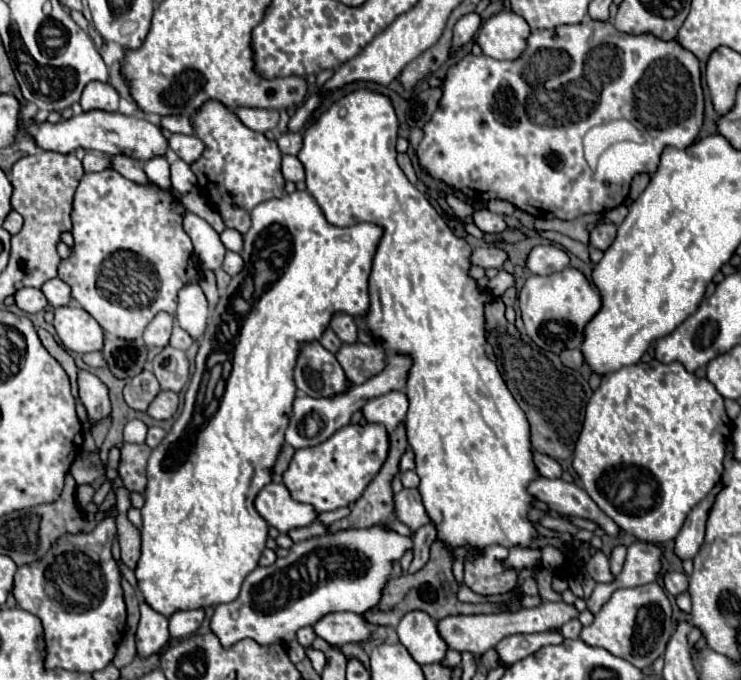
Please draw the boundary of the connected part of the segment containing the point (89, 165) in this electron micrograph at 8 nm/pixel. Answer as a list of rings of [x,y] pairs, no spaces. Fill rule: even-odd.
[[[88,151],[86,157],[82,159],[82,165],[84,165],[84,171],[90,173],[90,171],[104,171],[104,169],[110,169],[110,167],[112,167],[112,161],[110,161],[110,157],[104,155],[104,153]]]

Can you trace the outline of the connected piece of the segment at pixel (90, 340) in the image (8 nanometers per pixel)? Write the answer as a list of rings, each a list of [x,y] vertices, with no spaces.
[[[66,305],[54,309],[52,321],[62,345],[76,353],[100,351],[104,343],[104,333],[98,321],[80,307]]]

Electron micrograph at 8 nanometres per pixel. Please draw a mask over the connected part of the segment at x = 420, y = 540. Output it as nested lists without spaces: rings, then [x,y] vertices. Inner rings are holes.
[[[428,523],[426,527],[420,527],[414,533],[414,561],[406,573],[416,573],[428,563],[428,549],[436,537],[438,537],[436,525],[432,525],[432,523]]]

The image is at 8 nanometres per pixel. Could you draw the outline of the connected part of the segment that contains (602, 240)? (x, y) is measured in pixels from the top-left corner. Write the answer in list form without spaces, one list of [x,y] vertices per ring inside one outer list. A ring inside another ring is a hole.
[[[610,221],[598,223],[590,231],[590,245],[600,249],[600,251],[606,251],[612,245],[612,241],[616,239],[616,231],[618,231],[618,227],[614,223],[610,223]]]

